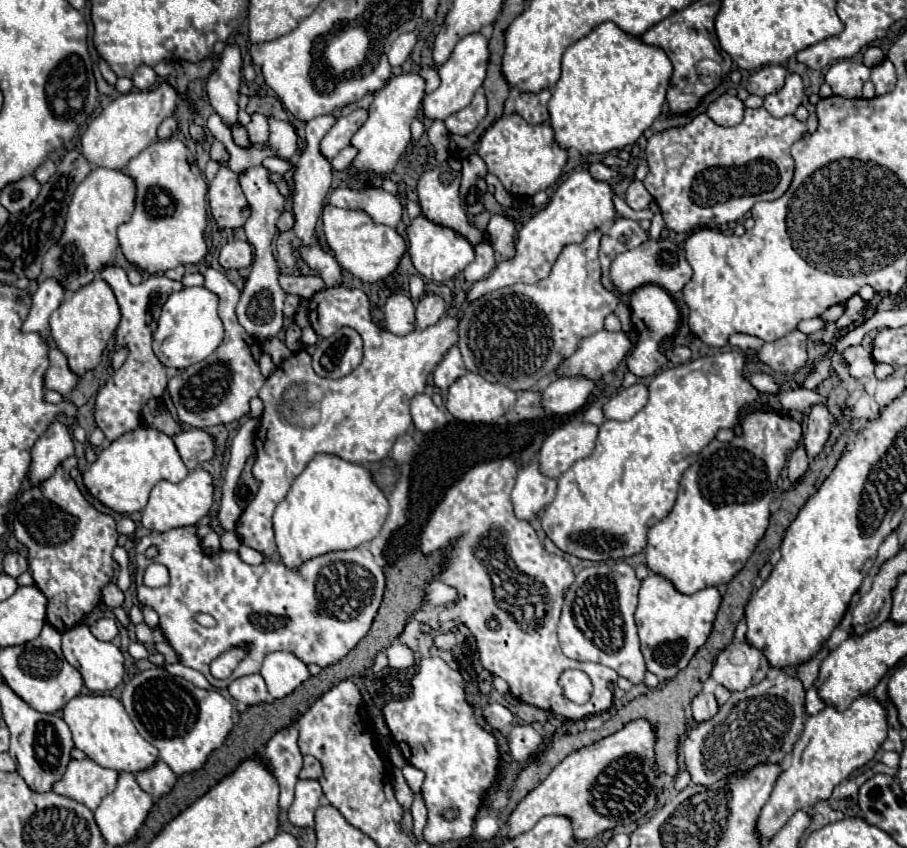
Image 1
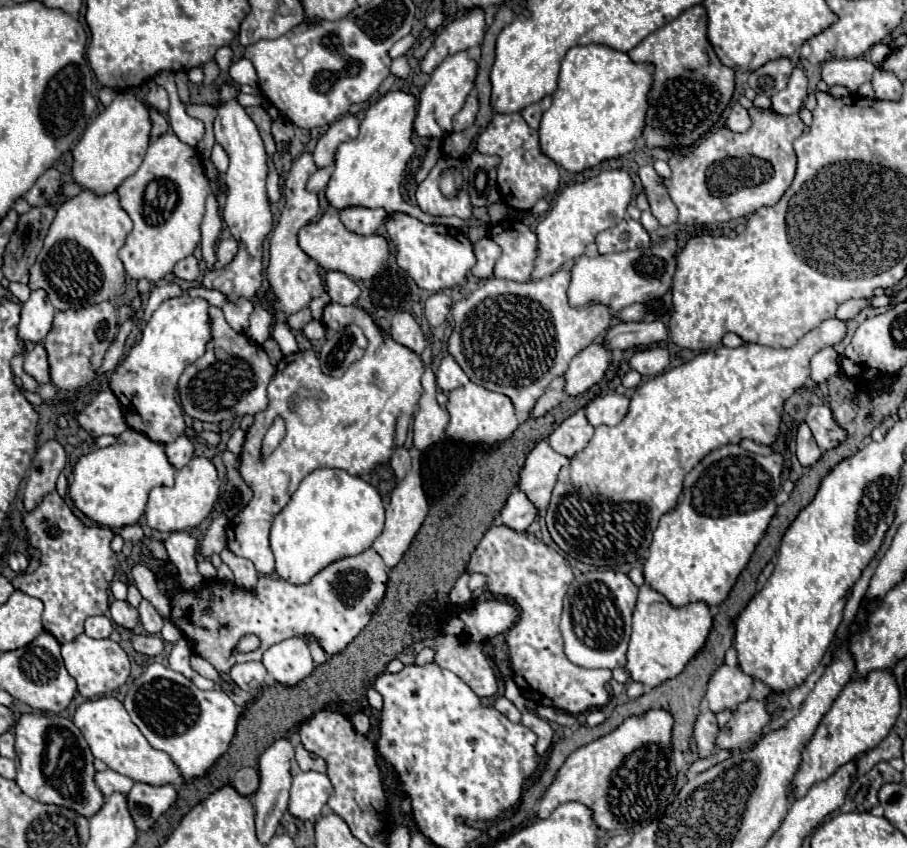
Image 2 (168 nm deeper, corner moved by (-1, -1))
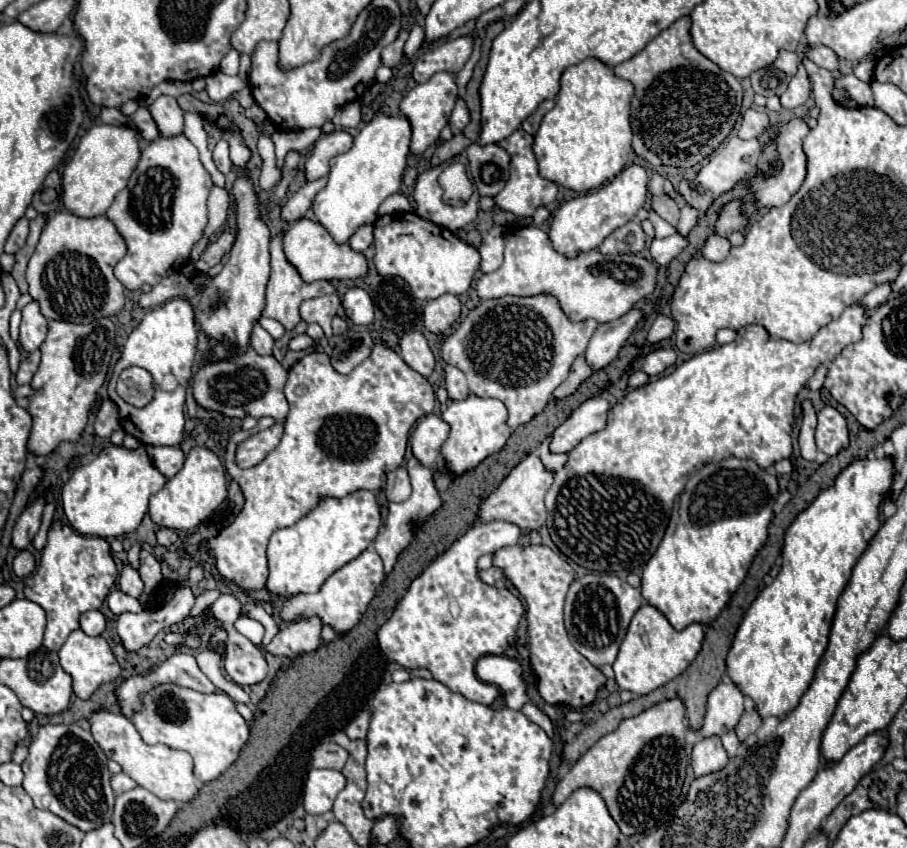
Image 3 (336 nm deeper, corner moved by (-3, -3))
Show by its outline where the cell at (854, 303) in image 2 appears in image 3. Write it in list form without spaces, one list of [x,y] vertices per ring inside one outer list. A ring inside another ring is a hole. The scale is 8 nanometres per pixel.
[[[883,283],[883,285],[875,287],[873,291],[869,291],[869,293],[861,299],[861,303],[859,303],[859,305],[863,305],[863,307],[865,307],[865,311],[871,311],[871,309],[875,309],[875,307],[883,305],[883,303],[887,301],[889,293],[891,293],[889,283]]]

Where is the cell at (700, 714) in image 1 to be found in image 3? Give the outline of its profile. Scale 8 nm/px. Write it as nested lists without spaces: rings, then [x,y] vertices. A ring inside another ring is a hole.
[[[717,735],[713,737],[703,737],[699,743],[693,747],[691,755],[691,767],[695,771],[695,777],[703,777],[707,773],[713,773],[717,769],[723,769],[729,761],[727,751],[721,745],[721,739]]]

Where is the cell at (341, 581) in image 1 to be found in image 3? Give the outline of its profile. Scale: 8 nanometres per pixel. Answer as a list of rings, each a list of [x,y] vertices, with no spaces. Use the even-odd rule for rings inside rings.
[[[365,549],[357,559],[349,561],[339,571],[335,571],[315,595],[299,593],[299,595],[287,597],[279,617],[281,617],[281,621],[287,621],[287,623],[291,623],[295,619],[319,617],[323,625],[329,625],[333,631],[343,635],[361,621],[361,615],[367,611],[371,599],[379,593],[383,581],[385,581],[385,573],[383,573],[381,557],[377,557],[377,553],[373,549]]]

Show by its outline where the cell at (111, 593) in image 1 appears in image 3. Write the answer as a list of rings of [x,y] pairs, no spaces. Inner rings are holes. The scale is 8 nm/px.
[[[195,565],[191,567],[189,577],[179,585],[177,595],[165,607],[145,609],[141,613],[121,613],[117,617],[117,633],[125,649],[137,651],[145,647],[161,629],[183,621],[195,603],[191,585],[201,581],[201,577],[203,577],[203,565]]]

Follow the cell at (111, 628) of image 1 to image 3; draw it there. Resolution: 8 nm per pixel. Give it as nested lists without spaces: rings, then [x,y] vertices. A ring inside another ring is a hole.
[[[87,611],[81,615],[81,629],[87,633],[87,635],[101,635],[107,627],[107,619],[101,611]]]

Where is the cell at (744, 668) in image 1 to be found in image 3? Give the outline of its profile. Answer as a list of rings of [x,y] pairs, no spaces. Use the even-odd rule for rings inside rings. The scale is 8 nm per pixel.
[[[719,683],[707,699],[701,735],[723,735],[733,729],[745,711],[745,695],[735,683]]]

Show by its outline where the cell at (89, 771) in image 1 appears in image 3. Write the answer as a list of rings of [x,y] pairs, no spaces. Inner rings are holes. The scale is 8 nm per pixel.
[[[119,773],[119,775],[113,775],[113,777],[111,777],[111,787],[113,787],[115,795],[125,793],[125,791],[133,789],[135,785],[137,785],[137,783],[135,783],[131,777],[127,777],[125,773]]]

